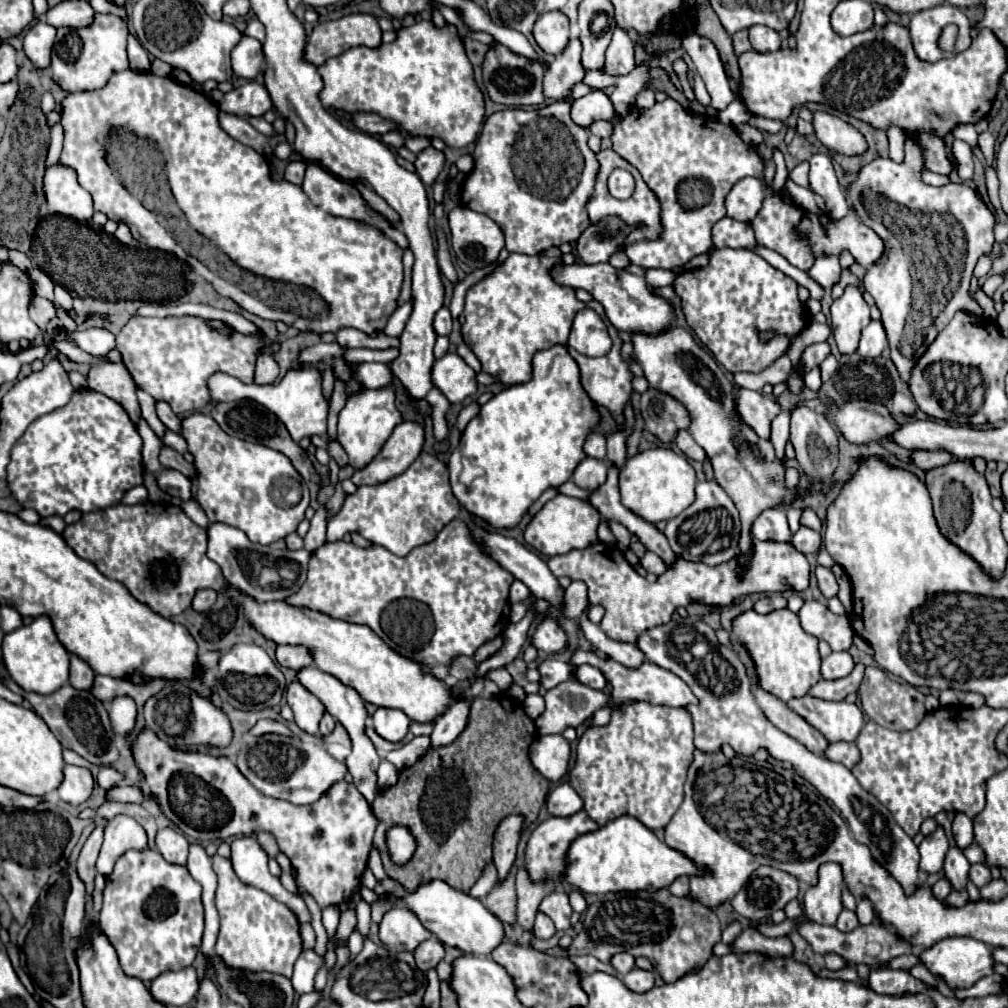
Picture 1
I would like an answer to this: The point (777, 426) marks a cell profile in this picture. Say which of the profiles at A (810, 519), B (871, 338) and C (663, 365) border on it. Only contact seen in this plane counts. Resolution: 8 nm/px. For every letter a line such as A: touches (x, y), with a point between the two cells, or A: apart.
A: apart
B: apart
C: touches (774, 449)

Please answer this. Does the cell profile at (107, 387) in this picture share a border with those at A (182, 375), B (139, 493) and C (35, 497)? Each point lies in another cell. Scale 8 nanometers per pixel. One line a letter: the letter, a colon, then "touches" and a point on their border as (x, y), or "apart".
A: touches (130, 374)
B: apart
C: touches (115, 402)

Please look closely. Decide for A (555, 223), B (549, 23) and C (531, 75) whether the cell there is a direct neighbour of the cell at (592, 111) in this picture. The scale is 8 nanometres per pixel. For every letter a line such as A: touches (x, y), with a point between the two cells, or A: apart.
A: touches (573, 120)
B: apart
C: apart

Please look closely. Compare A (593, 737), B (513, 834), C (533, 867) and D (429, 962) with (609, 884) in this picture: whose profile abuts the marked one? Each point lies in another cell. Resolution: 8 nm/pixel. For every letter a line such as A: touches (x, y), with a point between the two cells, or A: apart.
A: touches (631, 816)
B: apart
C: touches (569, 846)
D: apart

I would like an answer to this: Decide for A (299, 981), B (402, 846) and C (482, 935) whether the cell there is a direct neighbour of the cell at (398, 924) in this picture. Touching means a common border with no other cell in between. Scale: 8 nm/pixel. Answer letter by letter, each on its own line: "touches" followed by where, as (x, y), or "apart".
A: apart
B: apart
C: touches (419, 919)

